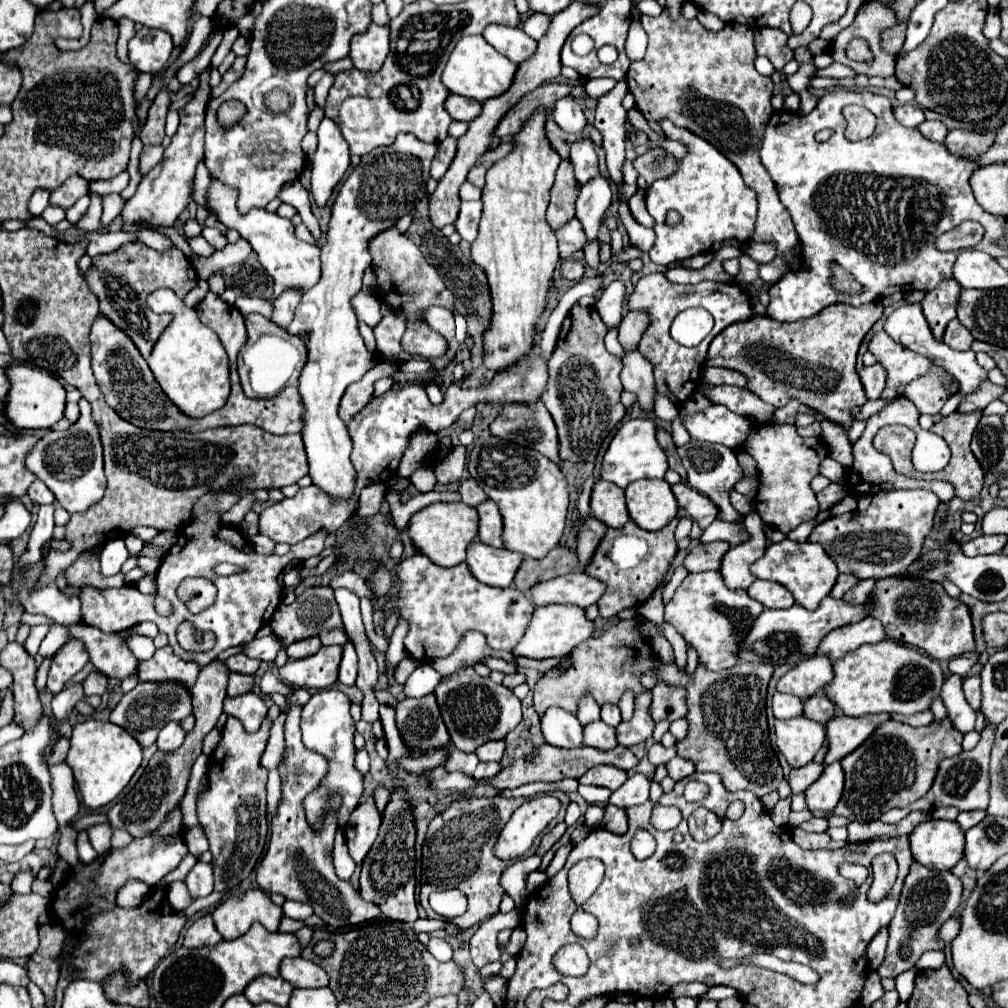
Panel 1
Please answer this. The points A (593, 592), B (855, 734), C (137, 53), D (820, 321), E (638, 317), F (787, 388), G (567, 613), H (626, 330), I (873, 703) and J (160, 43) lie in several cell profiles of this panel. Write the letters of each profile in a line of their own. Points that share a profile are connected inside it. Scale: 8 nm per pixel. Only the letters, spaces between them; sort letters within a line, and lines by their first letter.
A
B
C J
D F
E H
G
I

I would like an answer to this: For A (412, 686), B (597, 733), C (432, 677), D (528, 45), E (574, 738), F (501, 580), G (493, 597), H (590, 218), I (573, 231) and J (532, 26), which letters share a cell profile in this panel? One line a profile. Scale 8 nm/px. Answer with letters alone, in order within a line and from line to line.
A C
B
D
E
F
G
H
I
J

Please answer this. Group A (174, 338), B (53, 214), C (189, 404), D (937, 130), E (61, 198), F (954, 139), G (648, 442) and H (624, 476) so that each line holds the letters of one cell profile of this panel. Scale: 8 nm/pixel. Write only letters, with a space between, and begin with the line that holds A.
A C
B
D
E
F
G H

